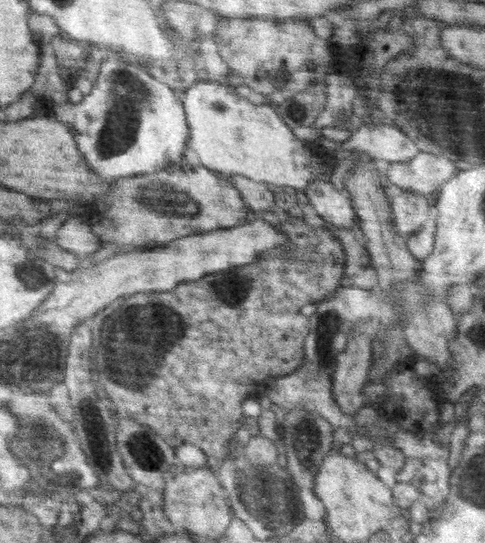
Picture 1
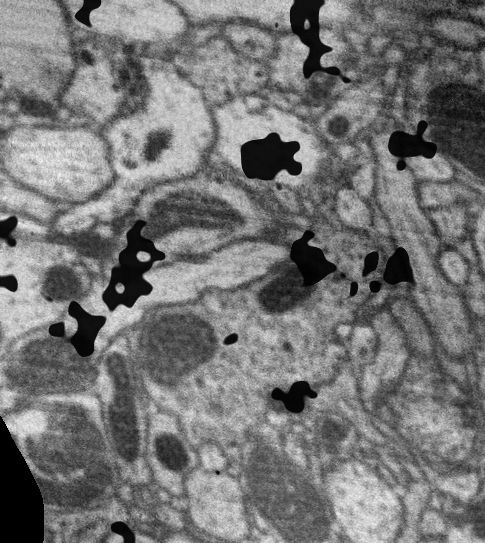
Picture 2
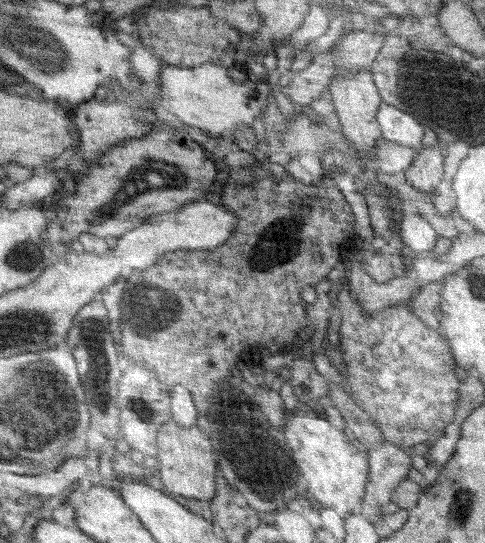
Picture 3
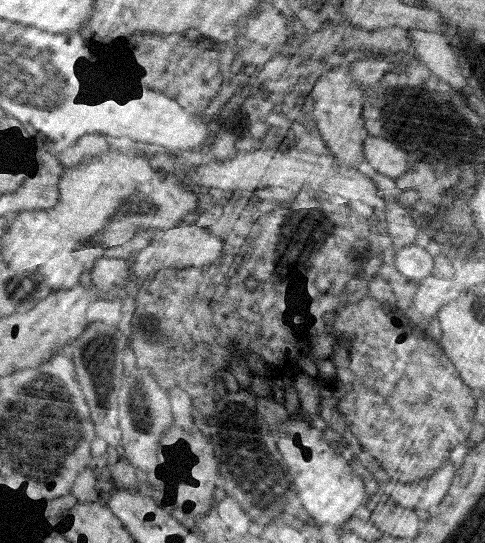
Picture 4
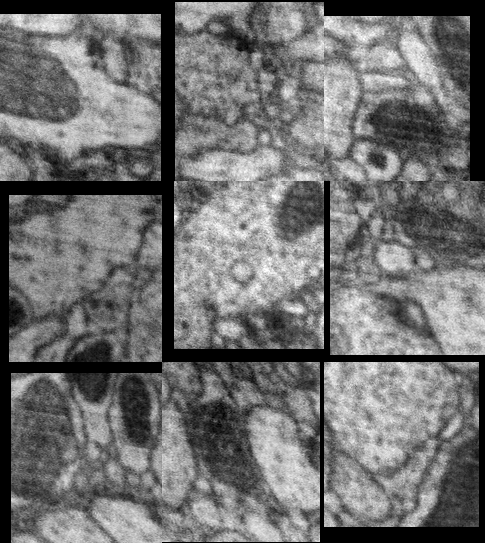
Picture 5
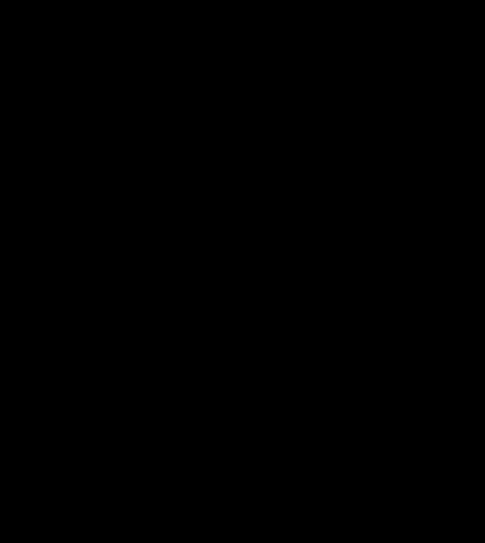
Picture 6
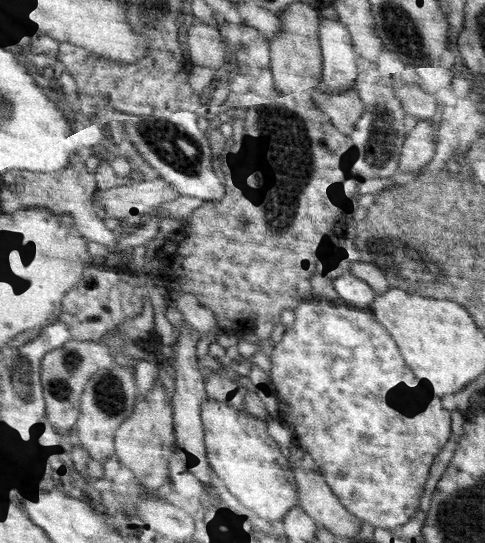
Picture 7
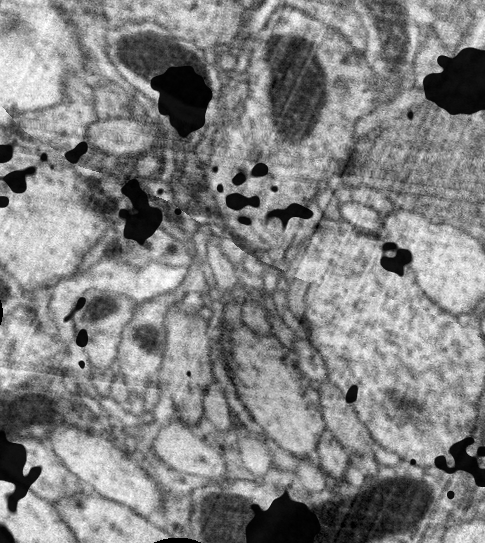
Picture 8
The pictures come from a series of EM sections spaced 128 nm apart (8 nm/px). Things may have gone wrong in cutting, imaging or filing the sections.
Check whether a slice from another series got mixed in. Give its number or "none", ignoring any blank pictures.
none

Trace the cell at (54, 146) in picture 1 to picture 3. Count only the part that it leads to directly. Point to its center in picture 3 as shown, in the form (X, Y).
(7, 130)

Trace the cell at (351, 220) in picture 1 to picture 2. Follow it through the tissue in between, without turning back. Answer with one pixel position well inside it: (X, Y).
(351, 210)

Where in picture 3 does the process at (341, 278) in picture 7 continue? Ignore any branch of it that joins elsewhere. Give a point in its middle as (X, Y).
(415, 232)

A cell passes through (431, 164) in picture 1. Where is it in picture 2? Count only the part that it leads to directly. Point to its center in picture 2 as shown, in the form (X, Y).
(434, 194)

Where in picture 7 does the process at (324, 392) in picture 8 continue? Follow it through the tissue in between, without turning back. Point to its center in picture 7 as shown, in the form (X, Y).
(315, 496)

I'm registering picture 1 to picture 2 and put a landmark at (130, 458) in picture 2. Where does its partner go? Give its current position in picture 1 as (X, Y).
(100, 451)

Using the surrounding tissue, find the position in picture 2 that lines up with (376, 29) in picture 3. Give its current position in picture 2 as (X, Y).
(398, 63)

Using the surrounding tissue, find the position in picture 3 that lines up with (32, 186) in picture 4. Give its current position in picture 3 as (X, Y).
(42, 157)

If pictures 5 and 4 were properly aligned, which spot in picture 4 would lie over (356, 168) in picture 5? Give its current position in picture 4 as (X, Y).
(360, 156)

